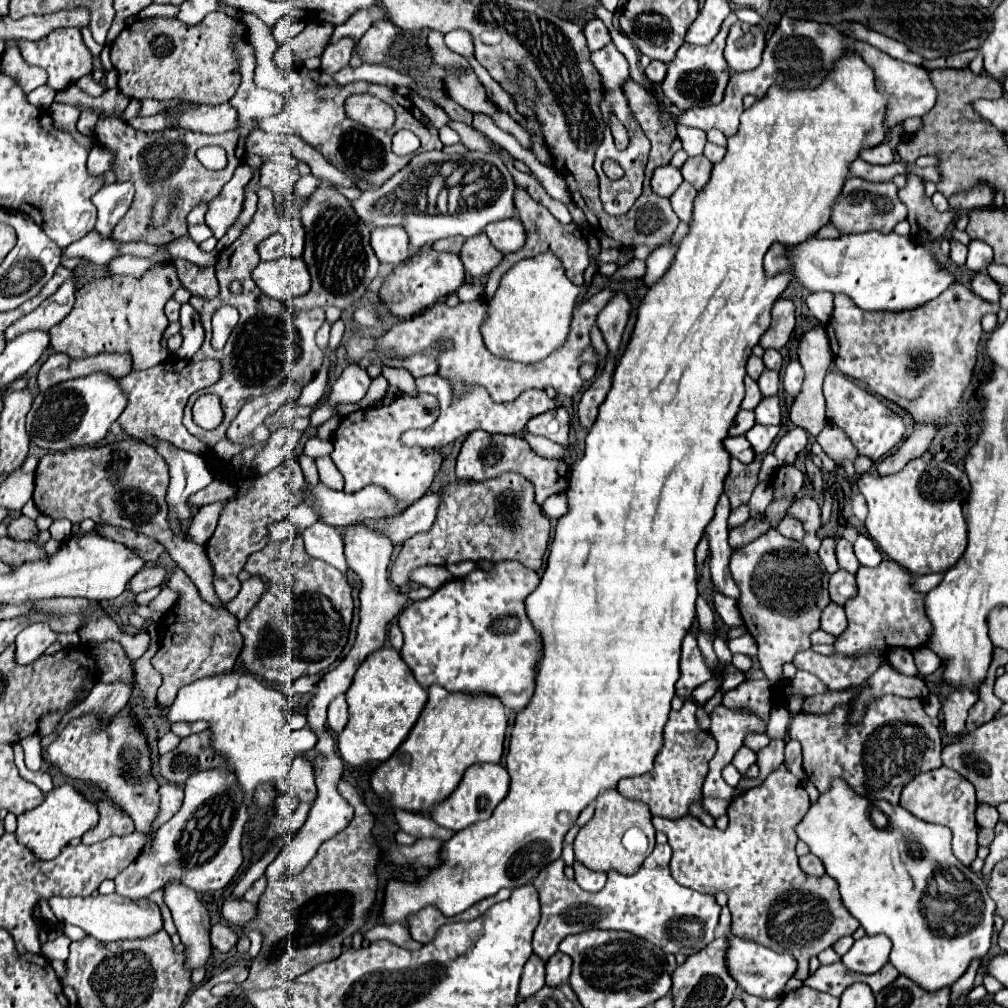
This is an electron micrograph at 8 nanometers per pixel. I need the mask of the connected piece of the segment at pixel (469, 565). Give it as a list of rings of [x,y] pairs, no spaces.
[[[458,562],[458,564],[446,564],[446,570],[454,576],[454,578],[462,578],[468,572],[472,572],[476,568],[474,562]]]

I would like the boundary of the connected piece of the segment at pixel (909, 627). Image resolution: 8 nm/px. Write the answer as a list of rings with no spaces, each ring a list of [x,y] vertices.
[[[890,558],[876,568],[860,566],[856,572],[858,596],[844,604],[848,616],[848,634],[840,634],[830,656],[816,654],[814,650],[802,650],[794,656],[792,664],[798,670],[812,672],[830,690],[848,690],[864,684],[876,668],[890,664],[888,650],[906,648],[916,650],[930,640],[930,620],[924,614],[924,594],[914,592],[914,576]]]

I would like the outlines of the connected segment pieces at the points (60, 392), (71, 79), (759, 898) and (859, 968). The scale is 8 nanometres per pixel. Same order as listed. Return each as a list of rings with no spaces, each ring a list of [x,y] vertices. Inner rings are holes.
[[[96,372],[40,392],[28,412],[26,428],[28,434],[32,434],[32,442],[44,450],[62,452],[76,446],[92,446],[108,434],[112,422],[124,412],[126,404],[128,396],[118,384],[118,378],[106,372]]]
[[[60,28],[52,34],[48,34],[46,38],[38,40],[38,42],[30,42],[30,40],[18,40],[16,42],[24,60],[28,64],[40,66],[48,72],[48,86],[52,90],[62,90],[68,88],[70,84],[74,84],[78,78],[86,76],[92,72],[92,54],[88,50],[88,46],[82,40],[82,32],[78,28]]]
[[[782,764],[780,768],[772,770],[764,784],[742,792],[736,796],[728,806],[728,828],[706,828],[700,820],[692,818],[690,814],[678,818],[678,820],[666,820],[660,816],[652,818],[652,824],[658,832],[666,834],[668,844],[672,848],[672,860],[670,860],[670,872],[672,878],[686,888],[716,894],[718,890],[724,890],[728,894],[728,906],[732,914],[732,932],[736,936],[742,936],[742,940],[756,940],[756,944],[762,944],[766,948],[772,948],[774,952],[786,952],[792,954],[798,960],[798,972],[796,978],[802,982],[808,978],[808,960],[822,950],[830,948],[838,938],[850,936],[860,926],[858,920],[846,912],[838,882],[824,874],[824,876],[806,876],[802,868],[798,866],[796,856],[796,842],[798,836],[794,832],[796,824],[802,820],[810,806],[808,794],[802,786],[802,782]]]
[[[864,936],[854,942],[850,952],[842,956],[842,962],[846,968],[852,972],[860,974],[874,974],[878,972],[884,964],[888,964],[888,954],[890,954],[892,942],[888,936]]]

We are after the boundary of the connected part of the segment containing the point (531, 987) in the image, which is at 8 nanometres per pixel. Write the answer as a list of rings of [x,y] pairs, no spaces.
[[[532,954],[524,966],[522,972],[522,980],[520,980],[520,998],[528,998],[532,994],[536,994],[542,986],[544,986],[544,976],[546,976],[546,962]]]

